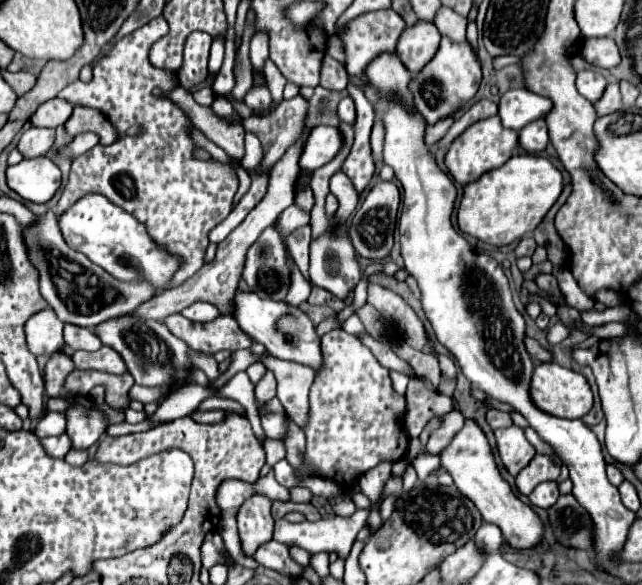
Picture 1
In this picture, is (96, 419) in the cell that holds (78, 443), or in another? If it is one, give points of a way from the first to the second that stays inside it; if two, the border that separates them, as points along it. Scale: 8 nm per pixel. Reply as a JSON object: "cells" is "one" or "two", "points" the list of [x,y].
{"cells":"one","points":[[91,437]]}

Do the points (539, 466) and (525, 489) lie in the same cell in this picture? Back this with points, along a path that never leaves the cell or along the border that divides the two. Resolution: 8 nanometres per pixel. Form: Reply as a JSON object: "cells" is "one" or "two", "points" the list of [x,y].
{"cells":"one","points":[[524,474]]}

